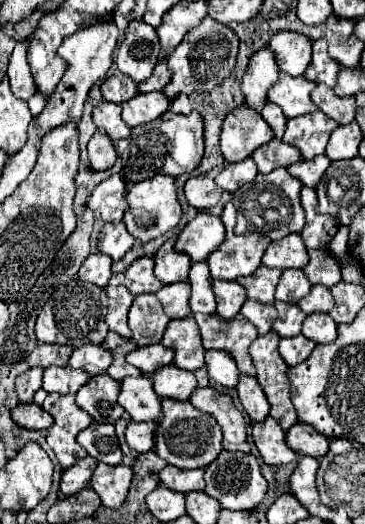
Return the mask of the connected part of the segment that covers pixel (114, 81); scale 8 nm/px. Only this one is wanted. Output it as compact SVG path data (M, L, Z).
M115 73L101 83L101 93L103 93L105 101L123 103L123 101L129 101L131 97L137 95L137 85L127 75Z

